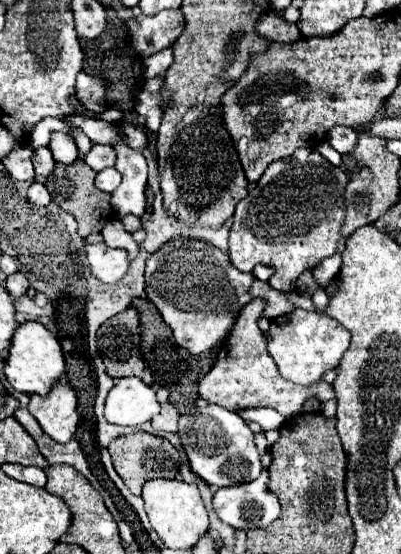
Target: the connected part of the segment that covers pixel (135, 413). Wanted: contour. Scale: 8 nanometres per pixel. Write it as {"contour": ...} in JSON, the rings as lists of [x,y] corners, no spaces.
{"contour":[[[136,377],[116,379],[106,399],[106,421],[116,425],[140,425],[160,413],[152,387]]]}

